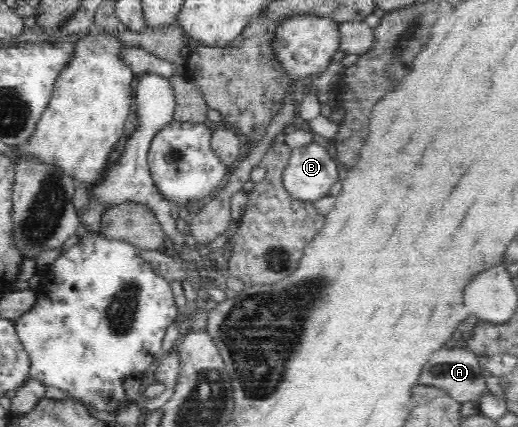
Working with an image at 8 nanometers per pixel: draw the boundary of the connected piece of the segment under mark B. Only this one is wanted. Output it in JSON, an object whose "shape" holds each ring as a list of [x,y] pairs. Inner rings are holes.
{"shape":[[[316,138],[309,145],[297,147],[292,150],[287,167],[282,175],[282,184],[289,195],[296,200],[310,201],[327,196],[329,189],[337,183],[339,177],[339,161],[334,153],[332,143]]]}

